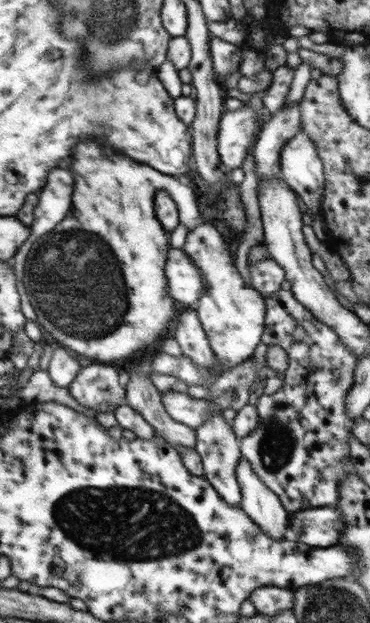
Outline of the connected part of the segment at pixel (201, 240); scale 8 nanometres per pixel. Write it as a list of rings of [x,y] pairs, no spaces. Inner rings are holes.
[[[199,224],[186,236],[183,252],[201,269],[205,290],[194,305],[215,356],[231,369],[250,359],[263,340],[266,329],[267,300],[260,292],[246,288],[228,252],[222,234],[210,226]]]

